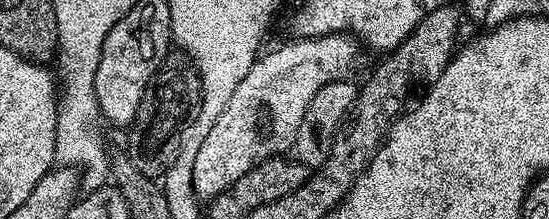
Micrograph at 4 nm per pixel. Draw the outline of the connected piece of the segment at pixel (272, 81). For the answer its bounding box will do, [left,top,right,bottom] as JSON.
[193,32,359,202]

